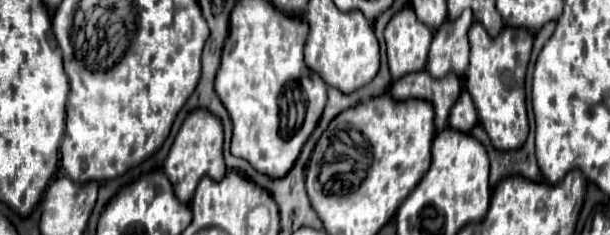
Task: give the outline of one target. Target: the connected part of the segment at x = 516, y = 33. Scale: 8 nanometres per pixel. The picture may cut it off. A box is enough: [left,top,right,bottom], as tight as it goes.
[466,22,532,150]

